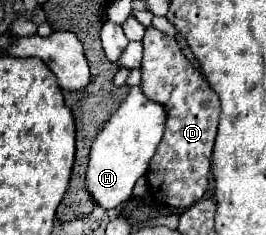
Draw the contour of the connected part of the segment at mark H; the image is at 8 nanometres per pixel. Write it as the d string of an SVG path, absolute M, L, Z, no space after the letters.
M137 86L131 88L119 110L97 134L89 152L85 184L95 204L109 210L117 208L119 204L131 198L137 178L143 176L149 168L149 160L153 158L161 142L163 130L165 130L165 108L161 104L149 102Z

